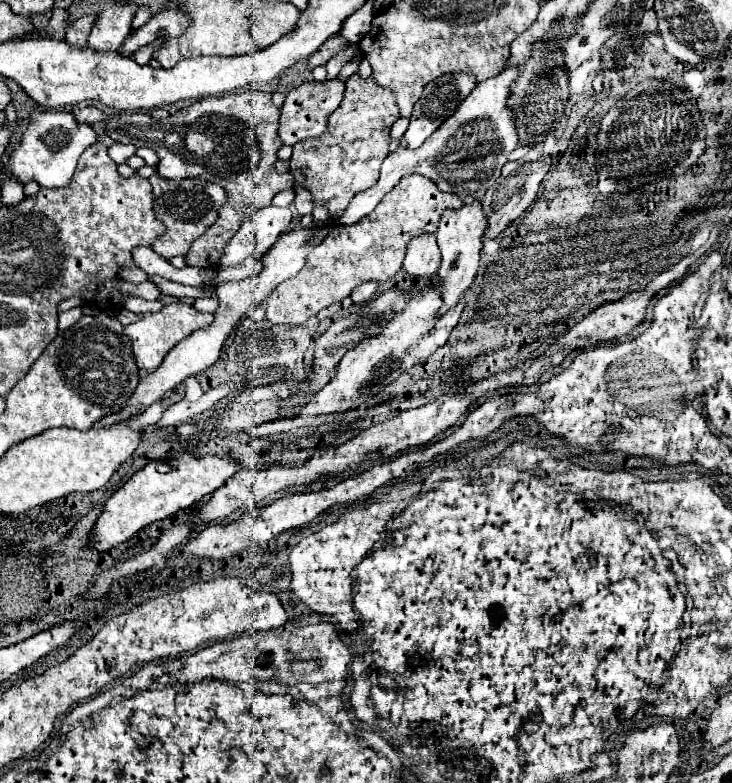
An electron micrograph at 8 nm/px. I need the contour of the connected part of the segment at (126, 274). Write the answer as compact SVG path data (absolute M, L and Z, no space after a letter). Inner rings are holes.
M135 266L124 267L121 272L121 277L135 284L139 284L148 280L147 273L144 273L144 271Z

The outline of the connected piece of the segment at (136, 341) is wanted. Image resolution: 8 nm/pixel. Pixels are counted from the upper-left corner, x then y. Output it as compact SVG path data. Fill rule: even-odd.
M170 303L166 307L162 307L162 311L158 313L148 313L142 319L138 319L136 323L124 327L124 333L130 337L132 347L134 347L134 359L138 363L140 369L152 373L162 359L168 355L168 351L178 345L182 339L186 339L190 333L206 327L210 323L204 323L204 313L196 311L192 305L186 303Z

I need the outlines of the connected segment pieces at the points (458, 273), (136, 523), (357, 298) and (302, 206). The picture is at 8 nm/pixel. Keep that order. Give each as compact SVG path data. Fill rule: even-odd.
M476 201L470 205L464 205L456 213L444 213L444 217L440 221L440 229L436 231L436 241L438 241L440 253L442 253L442 261L440 261L440 269L438 269L438 283L442 289L442 301L444 301L444 305L436 311L438 317L442 317L454 305L458 305L458 299L462 297L462 293L472 285L476 271L478 271L484 229L486 229L486 221L484 221L484 213L482 213L482 205Z
M190 453L178 455L178 459L170 461L172 471L158 473L156 463L148 463L144 469L136 471L106 503L96 519L90 535L88 535L88 547L96 549L98 553L106 553L112 547L132 539L140 529L148 527L154 521L172 517L180 509L188 509L196 505L206 495L212 495L218 487L224 485L228 477L232 477L240 465L230 457L192 457Z
M368 281L368 283L362 283L362 285L358 285L354 291L352 291L352 301L354 303L364 303L364 301L368 301L374 293L378 291L378 283L374 283L374 281Z
M296 185L294 207L296 207L296 211L298 211L300 215L308 215L308 213L312 213L312 209L314 209L314 197L312 197L312 193L310 193L306 187L302 187L302 185Z

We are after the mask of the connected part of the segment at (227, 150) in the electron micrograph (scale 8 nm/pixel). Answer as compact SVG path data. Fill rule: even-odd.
M248 89L244 93L194 101L162 121L154 121L146 113L142 115L144 121L140 121L140 113L134 113L134 147L136 141L140 141L140 129L144 129L142 145L150 145L150 149L158 153L160 177L202 177L226 189L226 205L220 207L218 219L192 243L186 253L186 265L214 269L218 267L226 243L240 225L254 211L270 205L278 191L294 187L294 177L282 177L274 167L278 161L278 149L282 147L278 137L280 109L272 103L272 93Z

